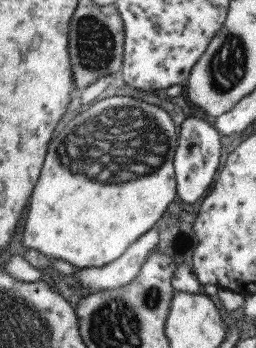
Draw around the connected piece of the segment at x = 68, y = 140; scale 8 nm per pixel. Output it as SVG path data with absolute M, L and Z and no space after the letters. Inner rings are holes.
M123 94L122 96L112 96L112 98L106 98L106 100L100 100L100 102L96 101L86 112L82 112L82 114L78 114L74 120L70 120L70 122L66 124L66 128L60 130L58 136L54 136L52 142L50 142L50 150L48 150L48 156L46 156L46 162L44 162L40 180L36 182L34 192L30 195L30 208L28 208L28 216L26 216L24 228L22 228L22 230L24 230L24 232L22 232L22 242L24 242L24 246L40 251L42 254L49 257L50 260L52 260L52 258L66 260L66 262L70 262L70 264L80 268L100 268L120 258L133 242L136 242L138 238L155 226L160 218L167 212L170 204L172 204L172 200L176 198L177 186L173 164L177 142L178 138L176 136L174 121L172 121L168 112L165 112L159 106L147 104L146 102L130 98Z

